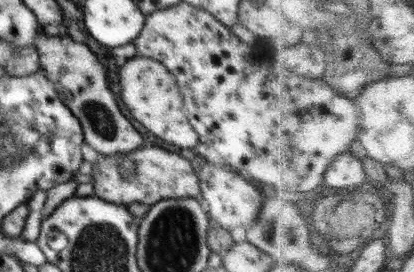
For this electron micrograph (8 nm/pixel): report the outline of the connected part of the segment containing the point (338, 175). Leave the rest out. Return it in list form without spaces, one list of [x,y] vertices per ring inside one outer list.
[[[351,151],[338,155],[326,173],[327,183],[331,187],[339,187],[339,189],[361,187],[367,179],[369,178],[365,173],[362,159]]]

